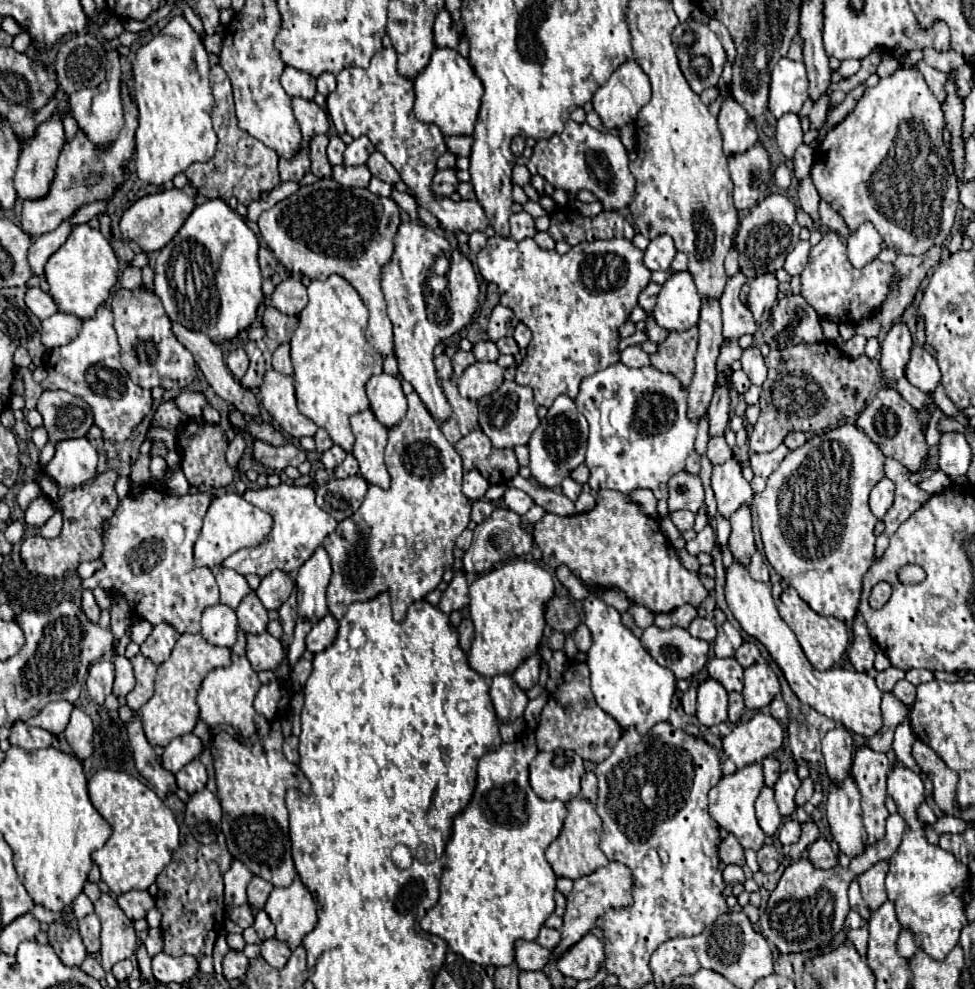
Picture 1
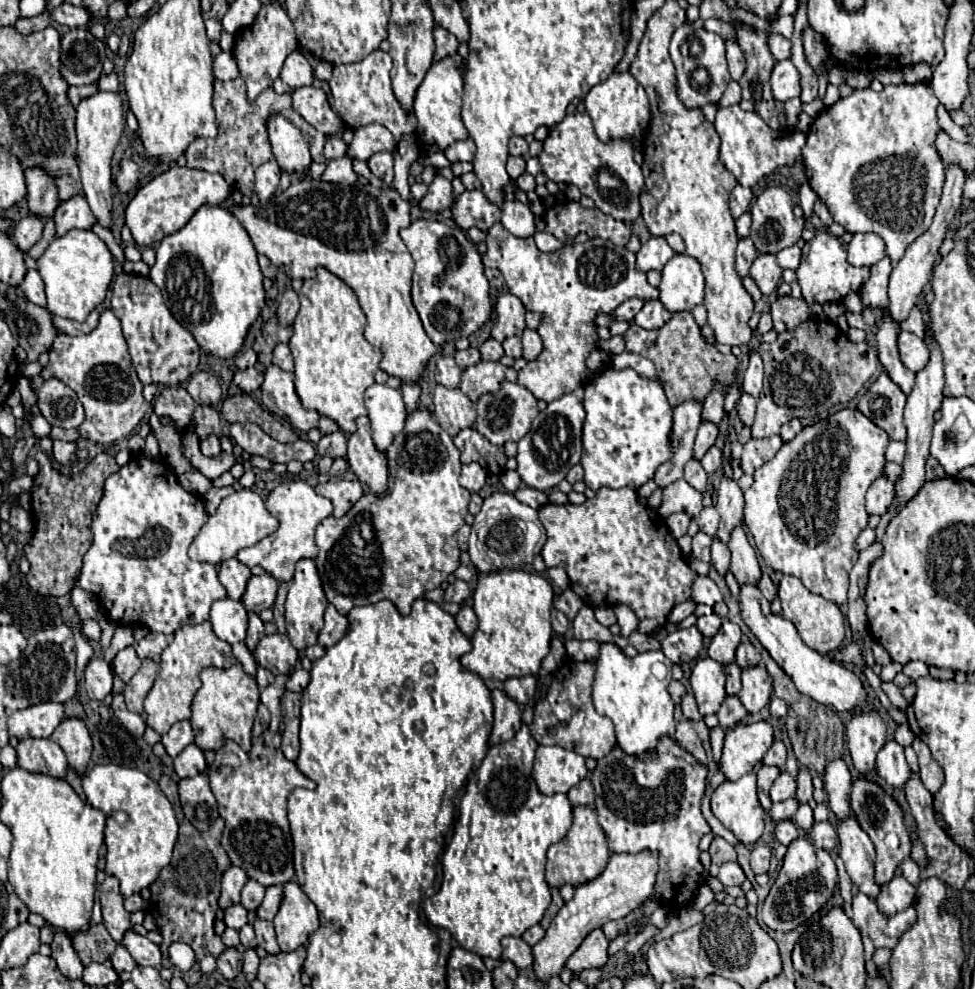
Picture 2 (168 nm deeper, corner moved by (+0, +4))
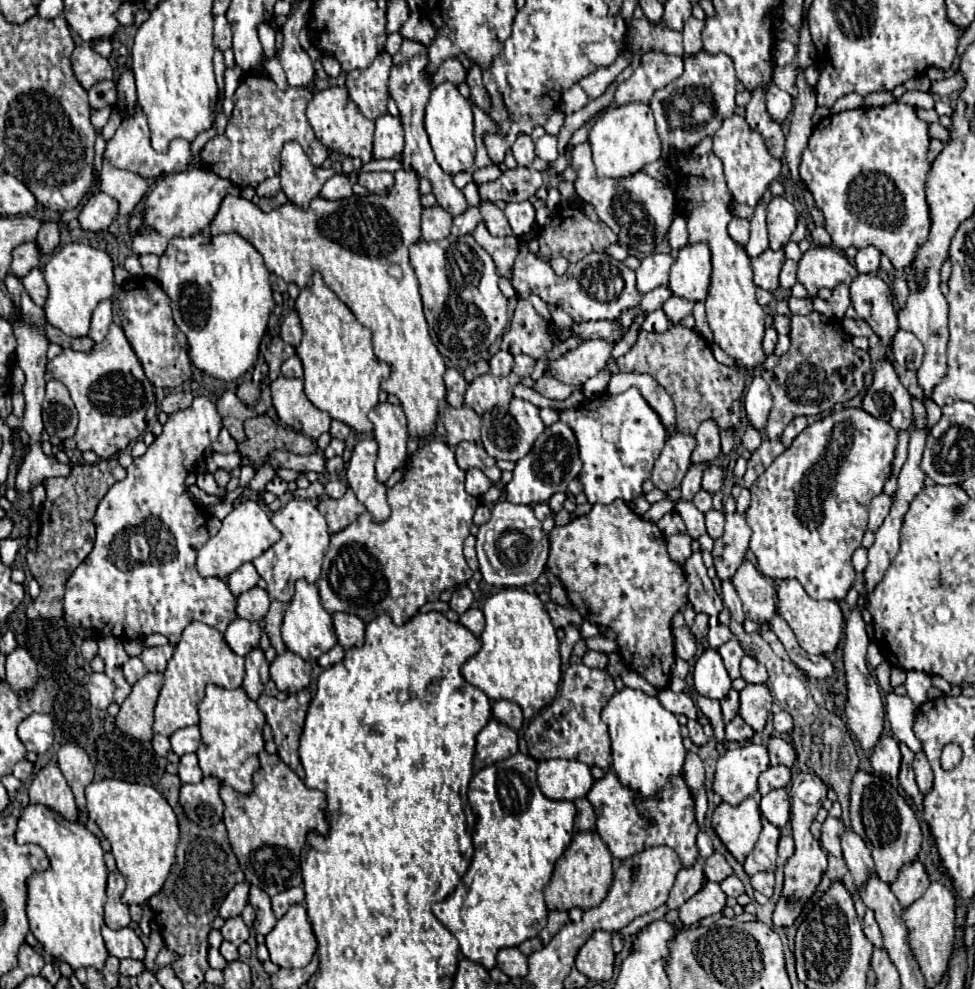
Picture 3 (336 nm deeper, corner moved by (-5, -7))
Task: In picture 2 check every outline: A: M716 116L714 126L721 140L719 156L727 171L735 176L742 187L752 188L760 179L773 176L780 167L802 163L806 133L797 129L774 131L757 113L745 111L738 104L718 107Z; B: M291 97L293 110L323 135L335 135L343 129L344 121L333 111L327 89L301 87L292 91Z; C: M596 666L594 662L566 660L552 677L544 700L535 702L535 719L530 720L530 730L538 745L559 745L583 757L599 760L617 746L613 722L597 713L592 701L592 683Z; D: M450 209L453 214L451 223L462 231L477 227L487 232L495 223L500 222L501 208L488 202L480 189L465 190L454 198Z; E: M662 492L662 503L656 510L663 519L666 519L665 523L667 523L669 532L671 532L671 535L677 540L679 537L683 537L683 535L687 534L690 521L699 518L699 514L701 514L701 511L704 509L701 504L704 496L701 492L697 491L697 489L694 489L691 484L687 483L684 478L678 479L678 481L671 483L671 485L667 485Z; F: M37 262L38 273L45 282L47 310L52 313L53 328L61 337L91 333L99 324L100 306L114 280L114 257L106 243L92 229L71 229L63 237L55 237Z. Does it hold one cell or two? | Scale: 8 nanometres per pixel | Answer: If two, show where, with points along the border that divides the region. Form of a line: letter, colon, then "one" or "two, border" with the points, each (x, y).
A: one
B: one
C: one
D: one
E: two, border (692, 518), (686, 512), (677, 511), (666, 520)
F: two, border (99, 309), (95, 308), (81, 321), (64, 318), (57, 314), (52, 315)

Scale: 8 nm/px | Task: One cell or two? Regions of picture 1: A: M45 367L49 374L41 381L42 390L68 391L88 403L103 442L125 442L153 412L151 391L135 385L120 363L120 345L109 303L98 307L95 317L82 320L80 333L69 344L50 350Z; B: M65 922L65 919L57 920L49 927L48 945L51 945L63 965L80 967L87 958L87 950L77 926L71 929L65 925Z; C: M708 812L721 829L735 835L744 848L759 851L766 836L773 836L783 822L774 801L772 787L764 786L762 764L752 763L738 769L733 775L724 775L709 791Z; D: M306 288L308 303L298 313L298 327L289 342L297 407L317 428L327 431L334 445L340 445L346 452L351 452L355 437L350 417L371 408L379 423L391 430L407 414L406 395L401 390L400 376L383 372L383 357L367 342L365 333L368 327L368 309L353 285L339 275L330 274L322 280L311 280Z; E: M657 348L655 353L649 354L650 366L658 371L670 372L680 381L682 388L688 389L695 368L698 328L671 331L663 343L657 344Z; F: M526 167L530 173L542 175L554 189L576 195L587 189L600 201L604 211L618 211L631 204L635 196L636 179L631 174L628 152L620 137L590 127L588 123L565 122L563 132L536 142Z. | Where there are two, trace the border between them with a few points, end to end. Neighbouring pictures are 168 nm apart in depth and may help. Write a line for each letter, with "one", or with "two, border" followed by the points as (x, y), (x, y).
A: one
B: one
C: two, border (763, 785), (755, 799), (754, 807), (757, 822), (765, 836)
D: two, border (382, 372), (374, 374), (366, 382), (365, 393), (370, 407)
E: one
F: one

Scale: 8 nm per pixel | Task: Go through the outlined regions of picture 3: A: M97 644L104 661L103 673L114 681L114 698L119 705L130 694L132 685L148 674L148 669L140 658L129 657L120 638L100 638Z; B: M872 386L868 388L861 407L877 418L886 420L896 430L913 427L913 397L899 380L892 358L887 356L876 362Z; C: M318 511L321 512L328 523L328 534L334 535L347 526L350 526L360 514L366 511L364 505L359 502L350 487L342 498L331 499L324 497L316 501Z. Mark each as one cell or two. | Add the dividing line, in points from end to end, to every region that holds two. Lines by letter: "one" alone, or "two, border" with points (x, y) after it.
A: two, border (129, 657), (122, 665), (122, 673), (131, 685)
B: one
C: one

